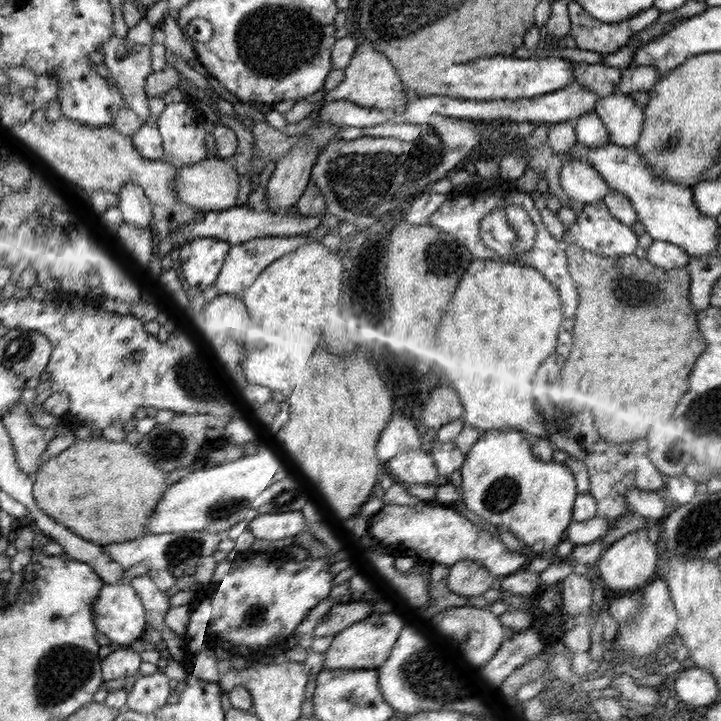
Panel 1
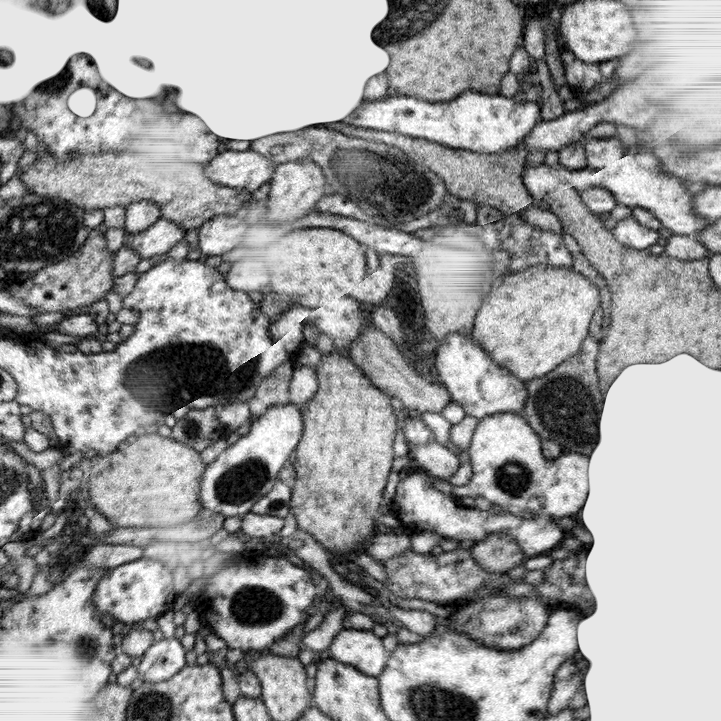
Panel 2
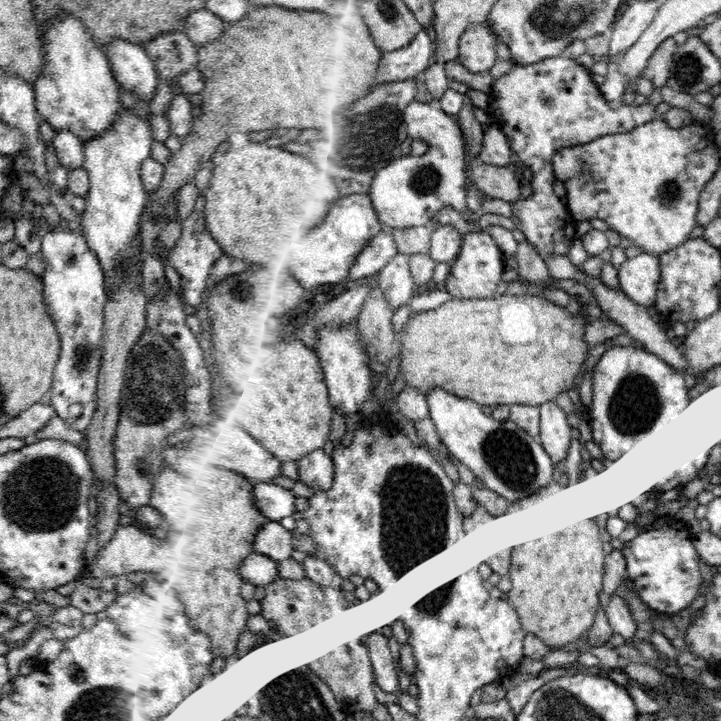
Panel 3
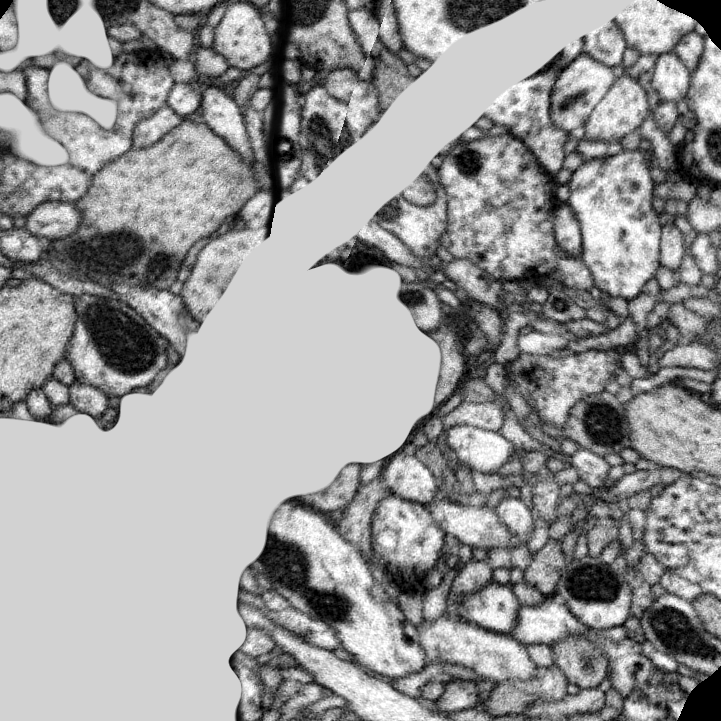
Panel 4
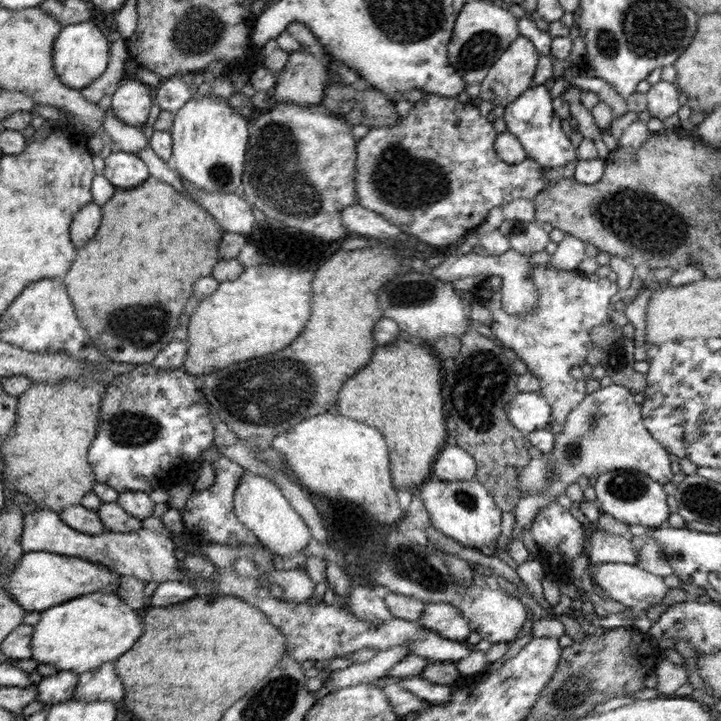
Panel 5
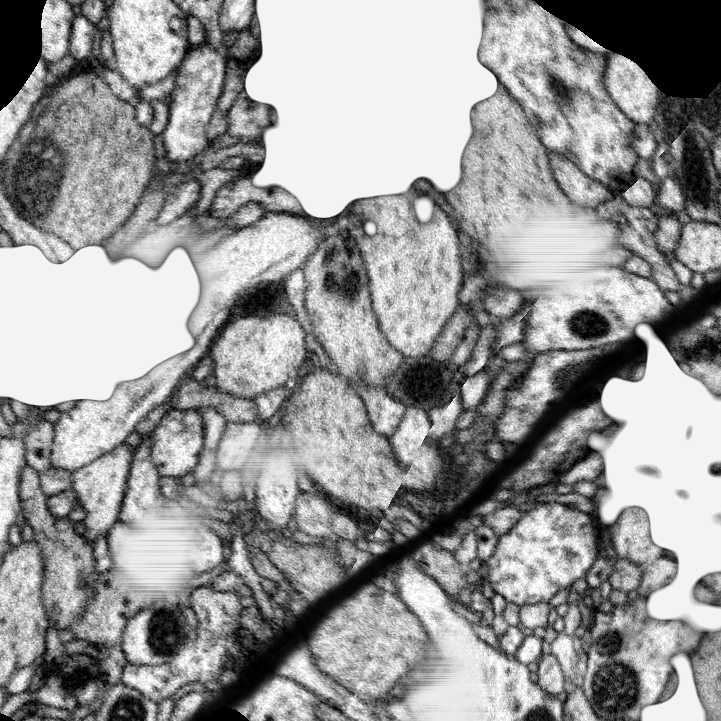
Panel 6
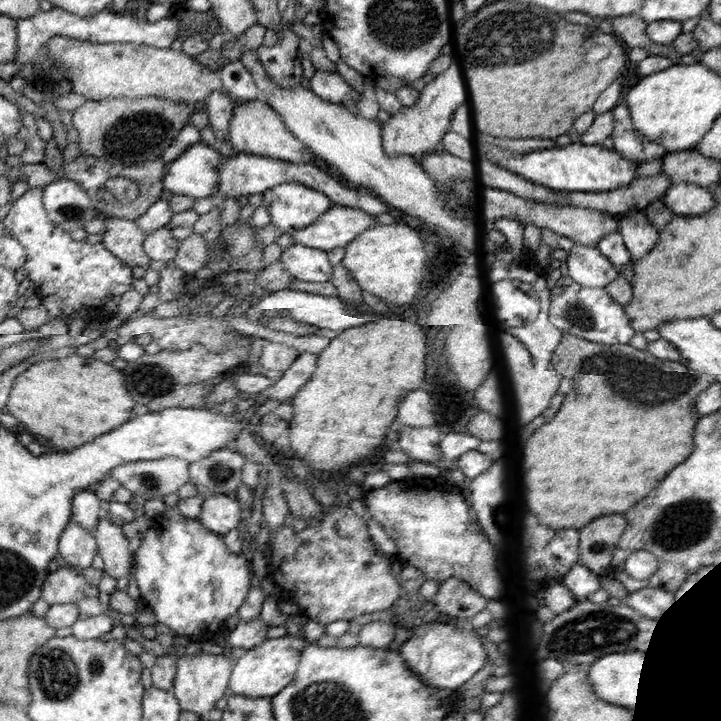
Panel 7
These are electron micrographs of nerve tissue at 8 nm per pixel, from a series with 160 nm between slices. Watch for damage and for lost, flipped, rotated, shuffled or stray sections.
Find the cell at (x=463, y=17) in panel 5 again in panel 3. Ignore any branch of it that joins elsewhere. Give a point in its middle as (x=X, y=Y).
(x=639, y=277)

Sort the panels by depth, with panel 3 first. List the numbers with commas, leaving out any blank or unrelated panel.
3, 2, 1, 7, 6, 4, 5

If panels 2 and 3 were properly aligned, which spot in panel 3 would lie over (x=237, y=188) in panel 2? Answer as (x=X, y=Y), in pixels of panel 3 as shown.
(x=207, y=494)

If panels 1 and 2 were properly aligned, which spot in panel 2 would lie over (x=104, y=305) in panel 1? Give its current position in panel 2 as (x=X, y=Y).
(x=45, y=336)

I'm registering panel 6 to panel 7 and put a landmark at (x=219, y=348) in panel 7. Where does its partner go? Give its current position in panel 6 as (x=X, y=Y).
(x=320, y=563)

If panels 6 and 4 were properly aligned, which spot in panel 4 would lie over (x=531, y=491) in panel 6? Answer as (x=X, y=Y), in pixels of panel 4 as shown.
(x=546, y=210)

